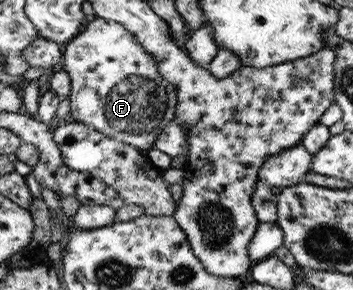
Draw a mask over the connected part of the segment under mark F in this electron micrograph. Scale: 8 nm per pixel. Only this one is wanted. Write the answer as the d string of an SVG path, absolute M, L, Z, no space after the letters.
M96 16L69 43L63 45L63 70L70 76L70 117L76 123L95 128L104 136L148 152L160 132L177 118L177 92L158 72L157 60L136 39L133 32Z

